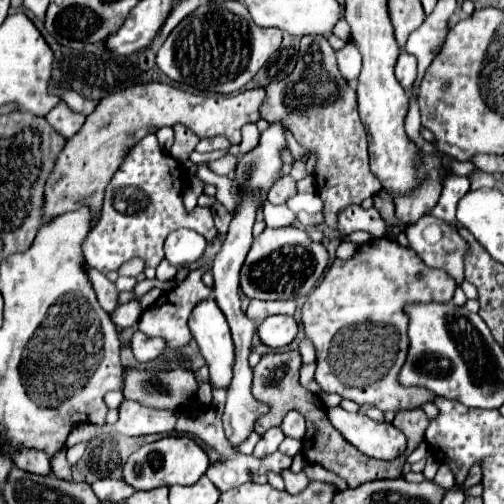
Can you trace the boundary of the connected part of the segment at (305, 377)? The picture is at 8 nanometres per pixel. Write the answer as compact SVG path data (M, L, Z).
M304 364L304 366L300 368L300 382L302 382L302 386L304 386L306 390L310 390L312 394L320 394L320 388L318 388L316 382L314 382L314 370L316 370L314 364Z

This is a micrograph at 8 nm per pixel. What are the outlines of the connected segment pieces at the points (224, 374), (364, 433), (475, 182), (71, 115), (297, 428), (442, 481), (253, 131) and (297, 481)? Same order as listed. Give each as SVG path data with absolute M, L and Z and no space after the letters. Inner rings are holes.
M214 298L200 302L190 314L188 324L202 356L206 358L206 366L210 370L210 384L228 390L232 382L234 342L228 322L218 310Z
M340 406L328 408L328 420L350 444L372 458L394 460L406 450L406 436L394 424L376 422L362 412L350 414Z
M476 172L470 176L472 188L494 188L496 186L496 178L492 174L484 174L484 172Z
M60 100L46 116L48 124L52 124L54 130L58 130L64 138L72 138L84 124L86 116L74 112L64 100Z
M292 410L292 412L286 414L286 418L284 418L284 422L282 422L280 428L282 428L282 432L284 432L286 436L290 436L290 438L302 438L304 432L306 432L304 416L302 416L300 412Z
M440 466L434 482L440 484L440 486L444 486L444 488L452 488L456 484L456 478L454 478L452 470L448 470L448 466Z
M246 124L242 126L242 142L240 142L240 154L246 154L250 150L254 150L260 142L260 132L256 128L256 124Z
M290 468L288 470L282 470L280 472L282 474L282 478L284 478L284 482L286 482L286 490L290 492L290 494L298 494L300 490L304 490L304 486L306 486L306 474L304 472L292 472Z

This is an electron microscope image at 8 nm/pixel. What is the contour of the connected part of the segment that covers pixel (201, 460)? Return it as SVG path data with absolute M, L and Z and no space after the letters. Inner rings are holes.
M166 436L156 442L144 444L136 450L128 462L124 464L124 480L134 486L134 490L152 490L158 486L174 486L174 484L194 484L198 478L206 474L210 466L210 458L204 448L200 448L188 436Z

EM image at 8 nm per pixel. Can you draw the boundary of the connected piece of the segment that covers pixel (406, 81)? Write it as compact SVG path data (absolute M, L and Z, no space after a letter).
M408 52L400 54L400 58L396 62L396 78L404 90L412 88L412 82L416 78L416 58L412 58L412 54L408 54Z

